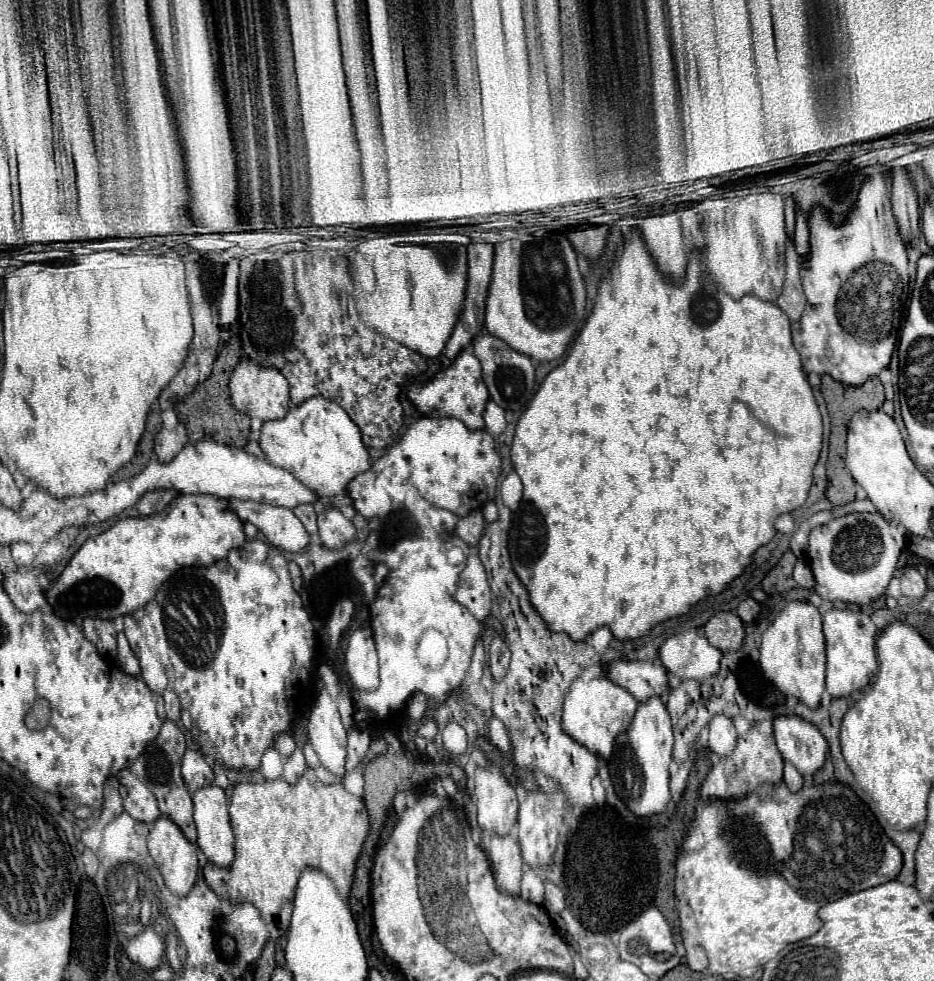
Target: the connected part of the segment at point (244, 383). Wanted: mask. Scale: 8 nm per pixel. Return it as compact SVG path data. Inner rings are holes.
M243 358L235 366L235 370L231 374L231 382L229 382L229 392L231 392L233 404L239 412L255 416L263 422L283 418L289 408L289 384L287 384L285 376L275 366L263 368L261 364L247 360L247 358Z

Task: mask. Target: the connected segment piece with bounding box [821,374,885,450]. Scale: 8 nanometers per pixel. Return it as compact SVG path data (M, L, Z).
M823 374L823 378L821 378L821 392L823 392L823 398L827 400L827 408L829 408L831 424L833 424L831 426L831 450L833 450L833 442L841 444L841 450L843 450L843 440L845 440L845 434L847 434L847 424L849 424L851 416L857 410L877 410L885 402L883 400L883 384L881 384L881 380L877 376L869 378L861 386L847 386L847 384L841 384L841 382L833 380L829 374Z

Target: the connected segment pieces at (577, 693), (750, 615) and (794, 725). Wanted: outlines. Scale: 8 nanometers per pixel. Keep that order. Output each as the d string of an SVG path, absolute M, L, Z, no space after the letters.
M605 676L593 678L589 682L577 678L565 694L561 728L575 742L589 748L589 752L601 756L604 760L610 760L613 754L615 736L621 734L629 726L635 710L637 710L637 700L621 686L609 682Z
M745 600L745 602L741 602L737 606L737 614L739 614L739 618L743 622L751 622L755 618L755 614L757 614L757 604L753 600Z
M777 716L773 720L773 726L775 726L775 742L777 742L781 756L785 760L789 760L791 764L795 764L795 768L801 774L813 774L815 770L819 770L823 766L829 746L827 746L825 736L821 734L821 730L815 724L807 722L801 716Z

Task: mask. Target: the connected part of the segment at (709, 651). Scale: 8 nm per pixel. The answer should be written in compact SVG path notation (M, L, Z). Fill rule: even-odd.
M685 630L669 636L657 650L665 670L681 680L705 680L719 670L721 650L713 648L699 630Z

